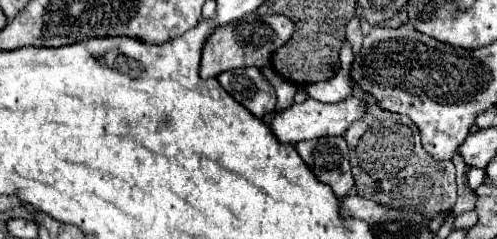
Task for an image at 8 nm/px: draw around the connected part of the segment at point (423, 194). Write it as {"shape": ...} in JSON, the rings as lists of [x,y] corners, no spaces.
{"shape":[[[372,103],[370,111],[348,127],[344,139],[348,141],[354,187],[360,197],[398,211],[420,211],[428,219],[454,207],[454,165],[452,161],[436,161],[424,151],[420,131],[412,119],[384,111]]]}

